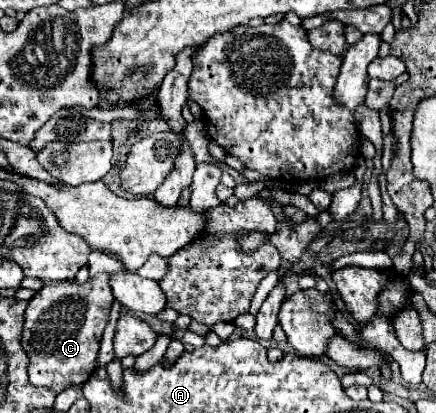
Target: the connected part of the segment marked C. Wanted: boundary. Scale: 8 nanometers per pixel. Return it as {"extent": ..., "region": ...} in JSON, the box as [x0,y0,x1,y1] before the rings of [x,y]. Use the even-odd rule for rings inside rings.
{"extent":[22,273,114,393],"region":[[[100,273],[86,283],[64,281],[44,285],[28,303],[22,345],[28,353],[28,375],[32,385],[48,387],[54,393],[62,393],[70,385],[82,385],[96,369],[100,351],[100,339],[108,323],[108,313],[114,295],[110,287],[110,275]],[[38,323],[38,337],[36,337]]]}

